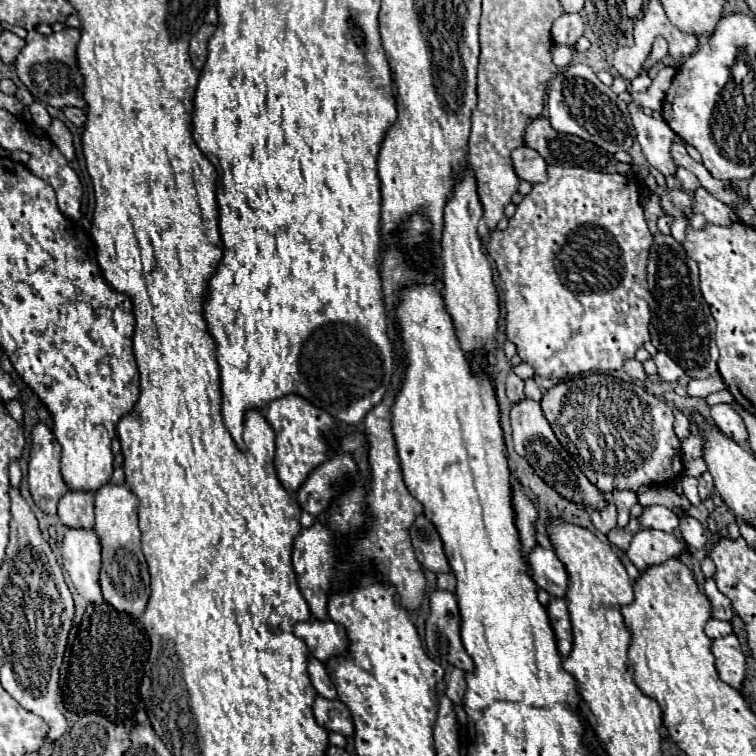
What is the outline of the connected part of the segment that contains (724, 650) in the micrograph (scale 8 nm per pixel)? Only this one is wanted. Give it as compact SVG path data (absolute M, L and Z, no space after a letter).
M734 634L714 640L712 654L716 658L716 668L720 678L732 688L740 690L742 680L746 676L746 656L740 648L740 642Z

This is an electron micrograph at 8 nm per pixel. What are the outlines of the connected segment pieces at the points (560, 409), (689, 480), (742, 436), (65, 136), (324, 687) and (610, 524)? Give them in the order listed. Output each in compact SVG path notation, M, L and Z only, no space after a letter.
M610 374L560 382L544 392L542 412L560 444L604 494L672 484L682 476L682 440L674 434L672 408L634 382L624 382Z
M684 476L684 478L682 478L682 488L684 488L684 496L688 498L688 502L690 502L692 506L702 504L702 500L700 500L700 496L698 496L698 480L696 480L696 478Z
M714 404L710 408L710 416L716 422L716 426L722 430L722 434L736 440L738 444L746 442L748 432L746 432L742 416L738 414L738 408L734 404Z
M54 120L50 124L48 136L52 138L52 142L60 148L60 152L66 156L68 162L72 162L76 158L74 154L74 144L72 144L72 132L66 128L66 124L62 120Z
M310 658L308 662L308 674L310 674L310 680L312 680L312 686L316 688L316 692L328 700L334 700L336 698L336 686L332 684L324 664L316 658Z
M608 504L608 508L602 510L602 512L592 510L590 520L592 520L592 524L598 532L608 534L612 528L616 528L616 508L614 508L614 504Z

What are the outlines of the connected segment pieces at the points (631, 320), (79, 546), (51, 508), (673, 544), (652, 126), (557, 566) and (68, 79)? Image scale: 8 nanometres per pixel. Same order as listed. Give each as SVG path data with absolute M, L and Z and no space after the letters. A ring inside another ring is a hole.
M548 166L548 180L542 184L534 184L530 194L524 196L524 200L518 204L516 214L510 218L506 230L494 230L490 236L490 242L486 246L488 254L494 258L498 272L500 272L500 288L504 294L506 304L506 336L512 340L518 348L518 356L522 362L532 366L536 376L544 378L571 378L579 374L589 372L614 372L624 366L624 360L634 358L636 350L650 340L648 324L650 324L650 290L646 284L646 260L648 250L652 246L652 234L648 232L644 212L640 206L640 188L638 182L634 182L628 176L622 176L618 172L594 172L584 168L564 168L564 166Z
M66 530L62 542L62 566L84 600L92 604L102 602L102 592L98 586L100 540L94 530Z
M38 422L32 428L32 450L28 460L28 488L34 504L46 514L56 514L58 500L68 492L60 474L62 448L52 430Z
M640 530L634 534L632 544L628 548L628 558L642 572L650 566L662 564L672 556L678 556L686 550L684 540L678 540L672 532L662 530Z
M632 94L634 102L630 102L630 116L638 130L636 138L644 150L644 155L650 165L660 170L664 176L676 174L676 164L670 153L675 133L665 121L656 121L652 116L643 113L642 100L638 94ZM650 152L650 154L646 154Z
M536 546L528 556L528 566L538 588L546 590L550 596L556 596L556 598L566 596L568 572L552 550Z
M66 26L60 32L54 32L52 36L44 36L36 30L28 32L26 46L20 50L16 58L16 72L38 102L54 108L66 108L66 106L86 108L86 100L82 96L84 78L76 62L76 44L80 40L80 34L82 32L78 28L70 26Z

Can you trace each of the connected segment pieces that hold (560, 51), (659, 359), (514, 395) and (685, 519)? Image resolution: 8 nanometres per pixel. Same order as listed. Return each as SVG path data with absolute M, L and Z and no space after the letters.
M554 46L554 50L552 50L552 58L554 58L554 64L558 66L558 68L564 68L564 66L568 66L570 64L570 60L572 60L572 56L574 56L574 50L570 50L570 46Z
M658 352L656 356L652 356L652 360L658 366L658 374L666 380L666 382L676 382L680 376L684 376L684 370L664 352Z
M510 372L508 382L506 382L506 396L512 404L520 402L524 398L524 380L518 378L514 372Z
M686 512L678 514L678 520L680 520L678 528L680 528L680 534L686 540L686 544L692 550L704 548L704 544L706 544L706 530L704 530L704 526L696 518L692 518L690 514L686 514Z

